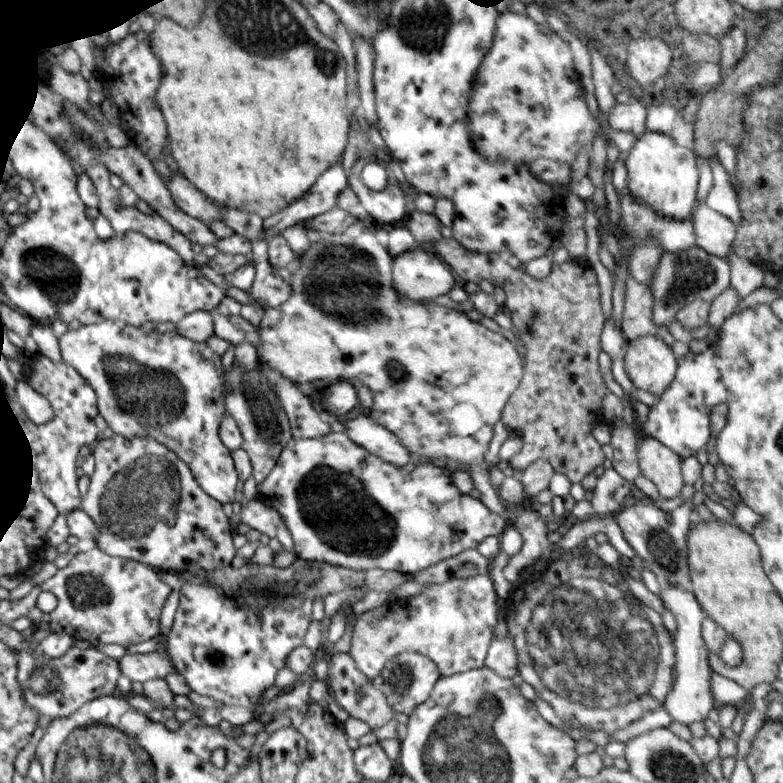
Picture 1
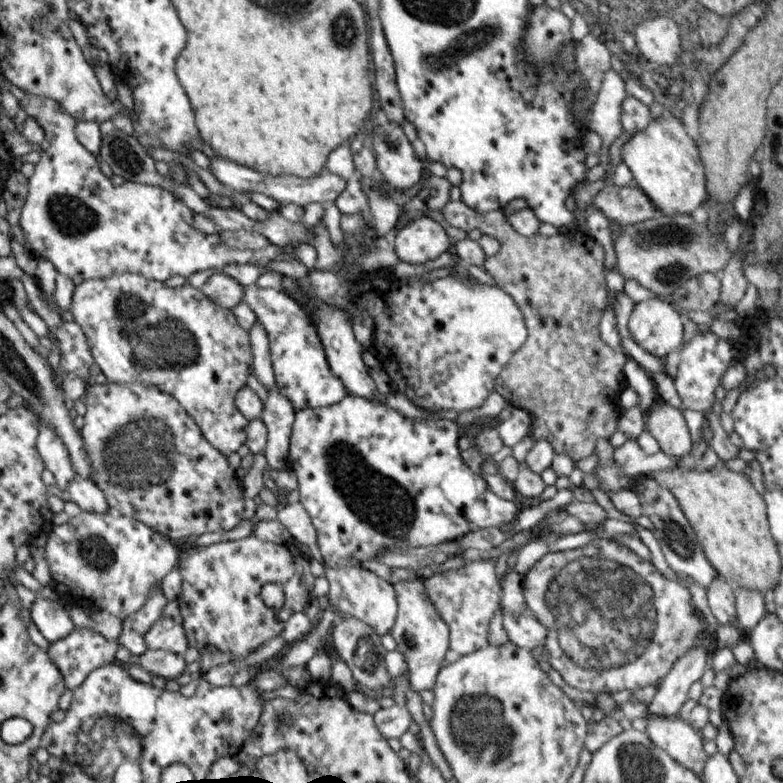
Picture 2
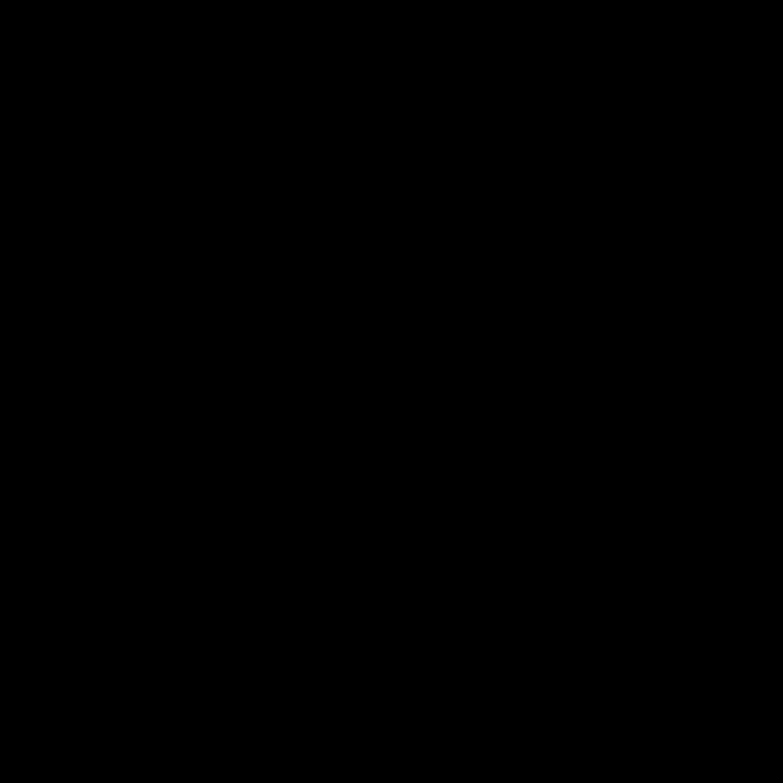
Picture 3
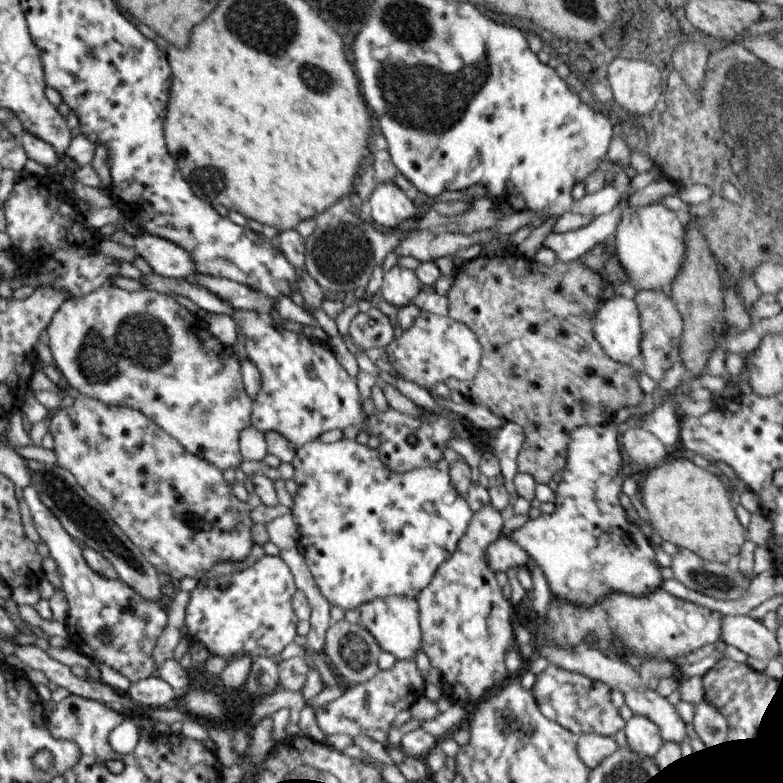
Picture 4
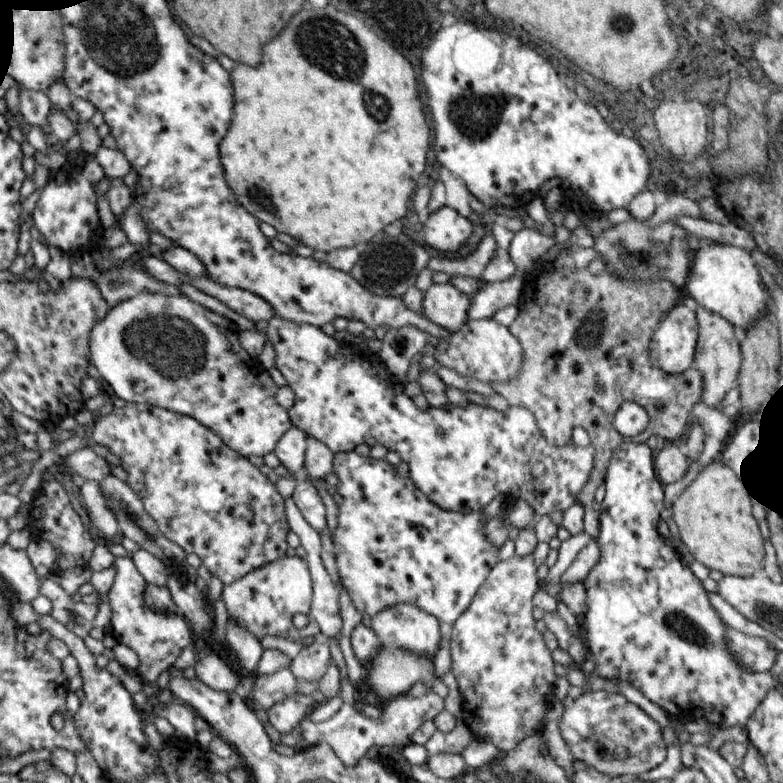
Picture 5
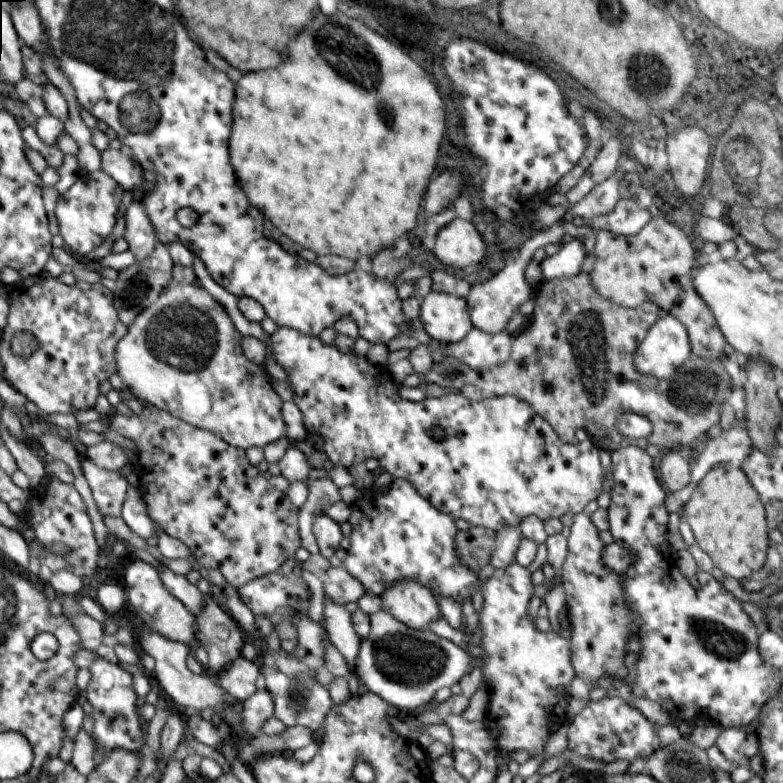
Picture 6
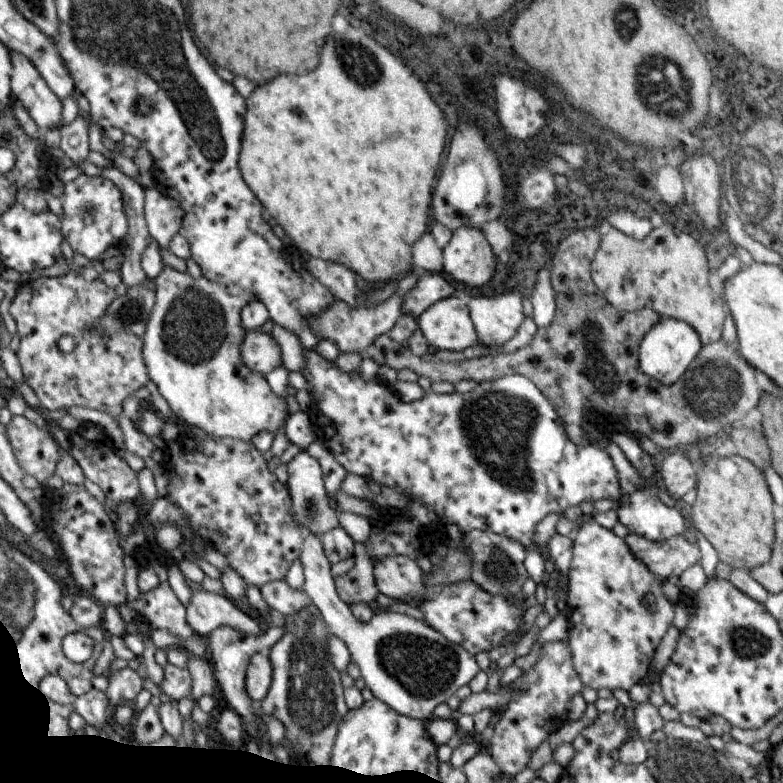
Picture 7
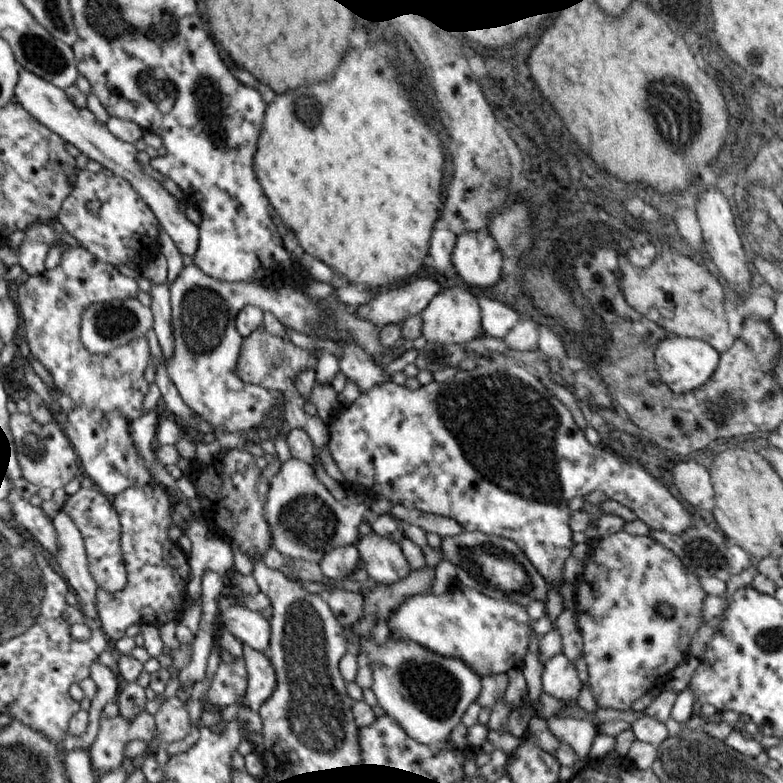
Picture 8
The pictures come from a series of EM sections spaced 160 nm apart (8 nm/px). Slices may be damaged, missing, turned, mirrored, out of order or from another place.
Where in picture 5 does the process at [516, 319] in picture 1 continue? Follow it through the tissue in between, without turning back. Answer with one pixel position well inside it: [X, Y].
[579, 371]

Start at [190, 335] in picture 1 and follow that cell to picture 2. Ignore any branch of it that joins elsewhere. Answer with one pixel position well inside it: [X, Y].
[221, 288]

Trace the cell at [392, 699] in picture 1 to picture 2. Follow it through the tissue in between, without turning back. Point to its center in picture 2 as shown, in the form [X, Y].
[421, 635]

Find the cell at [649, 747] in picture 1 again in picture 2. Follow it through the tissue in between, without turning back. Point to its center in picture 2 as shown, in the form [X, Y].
[686, 746]

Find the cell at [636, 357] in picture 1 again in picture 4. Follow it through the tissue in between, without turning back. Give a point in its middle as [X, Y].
[617, 329]

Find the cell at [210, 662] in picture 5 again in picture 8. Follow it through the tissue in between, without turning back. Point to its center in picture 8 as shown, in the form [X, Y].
[263, 676]

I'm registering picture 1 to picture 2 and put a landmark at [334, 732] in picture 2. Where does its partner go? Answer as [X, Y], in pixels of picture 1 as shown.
[336, 766]

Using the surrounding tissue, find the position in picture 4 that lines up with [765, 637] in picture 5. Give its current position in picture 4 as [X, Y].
[732, 606]

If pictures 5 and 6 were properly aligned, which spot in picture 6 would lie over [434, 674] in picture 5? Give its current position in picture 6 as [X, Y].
[443, 669]

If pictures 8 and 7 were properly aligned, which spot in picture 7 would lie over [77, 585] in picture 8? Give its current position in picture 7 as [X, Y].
[81, 589]

